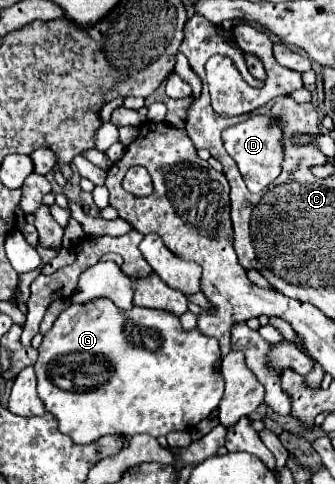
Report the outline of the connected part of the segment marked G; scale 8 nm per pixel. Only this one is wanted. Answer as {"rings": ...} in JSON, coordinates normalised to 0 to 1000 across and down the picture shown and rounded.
{"rings":[[[287,618],[275,626],[251,626],[251,630],[209,630],[197,643],[179,647],[179,655],[161,663],[161,676],[131,692],[125,713],[113,717],[113,746],[101,754],[107,762],[107,779],[113,779],[113,816],[137,837],[137,849],[149,849],[179,878],[179,890],[191,899],[203,899],[221,915],[275,915],[304,899],[370,899],[370,903],[394,903],[394,899],[454,899],[454,903],[478,903],[478,899],[501,899],[507,890],[561,890],[579,886],[603,866],[627,862],[633,849],[651,841],[663,812],[669,812],[669,779],[657,771],[657,754],[663,754],[663,738],[657,738],[657,713],[639,696],[609,692],[597,680],[567,680],[555,684],[537,671],[537,659],[501,643],[466,643],[466,638],[430,638],[430,634],[394,634],[388,643],[364,643],[352,638],[328,618]]]}

